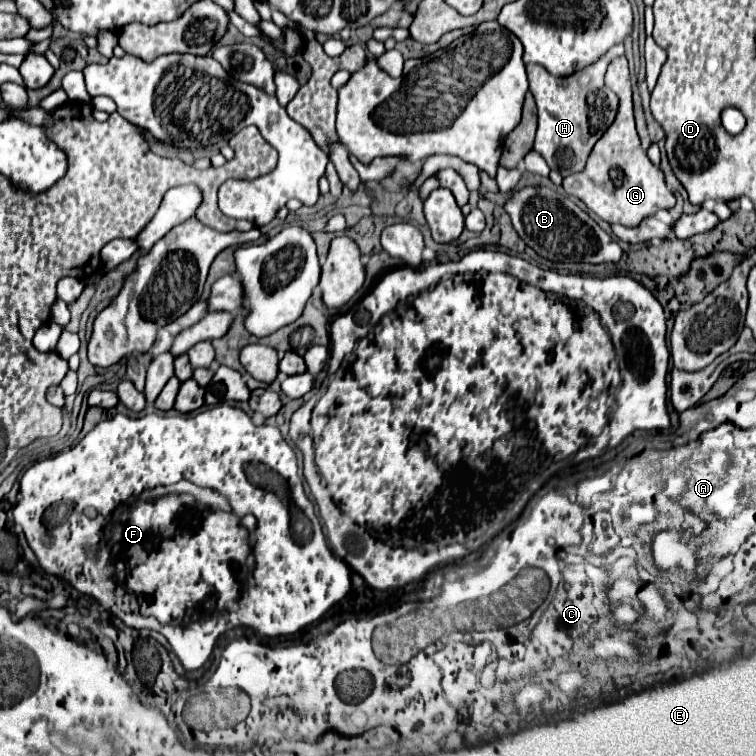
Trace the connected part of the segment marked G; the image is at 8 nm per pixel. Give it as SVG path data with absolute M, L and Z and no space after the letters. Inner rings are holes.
M626 57L610 63L606 73L606 83L620 99L618 115L614 123L608 127L608 131L594 145L586 169L576 175L564 177L562 187L568 195L576 195L578 199L582 199L586 207L606 223L638 227L658 209L672 209L676 205L676 199L668 191L660 167L656 167L640 147L640 139L632 117L632 89L630 89L630 71ZM612 171L616 171L618 175L612 177Z

